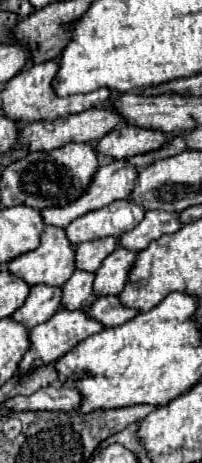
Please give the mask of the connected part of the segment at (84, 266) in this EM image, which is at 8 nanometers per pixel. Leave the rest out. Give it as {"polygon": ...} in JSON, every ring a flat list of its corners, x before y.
{"polygon":[[114,236,84,242,76,246,76,268,84,272,96,272,102,264,102,260,114,252,118,246,118,240]]}

